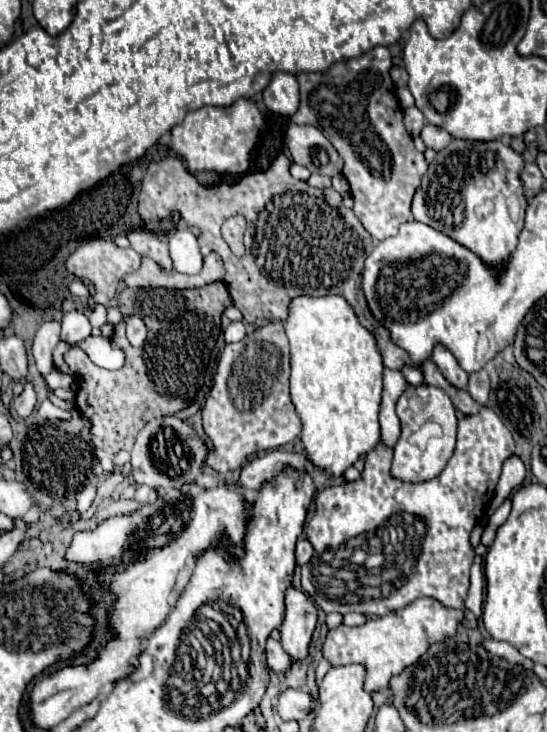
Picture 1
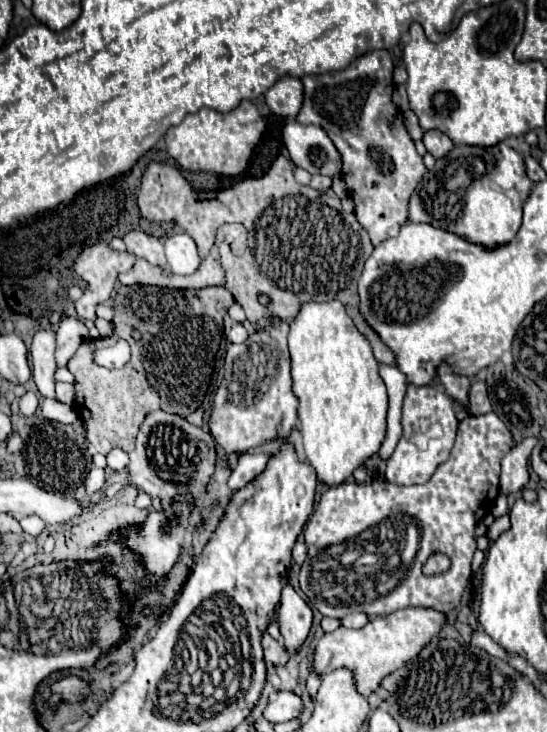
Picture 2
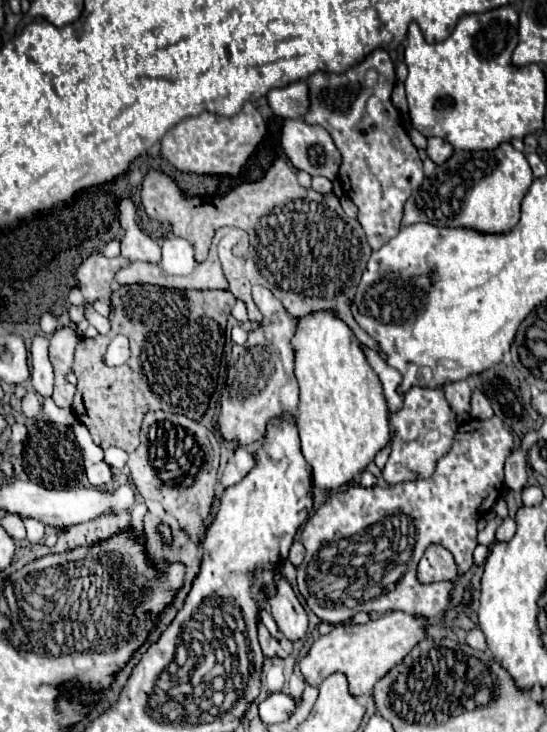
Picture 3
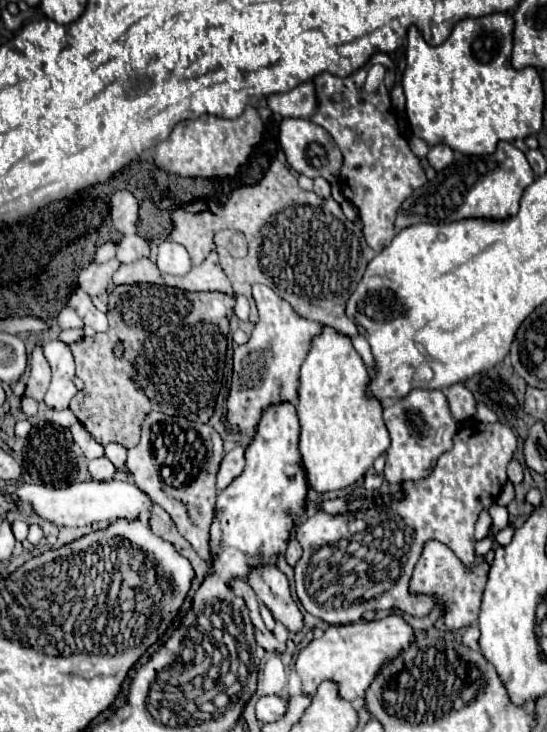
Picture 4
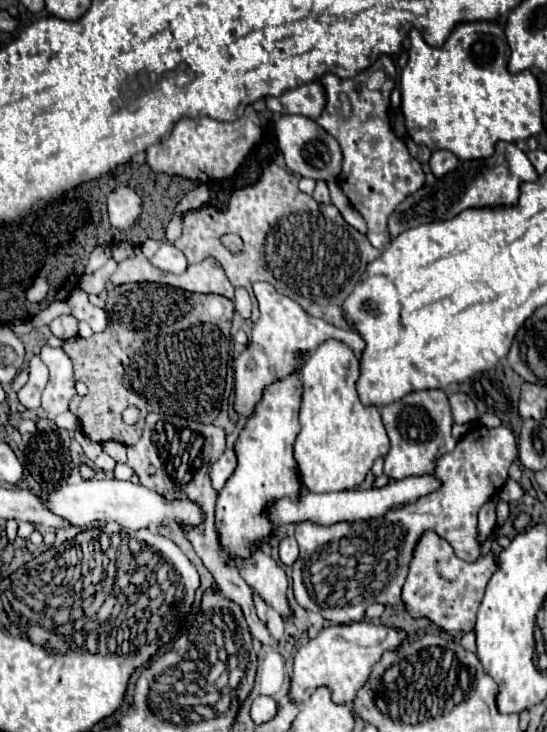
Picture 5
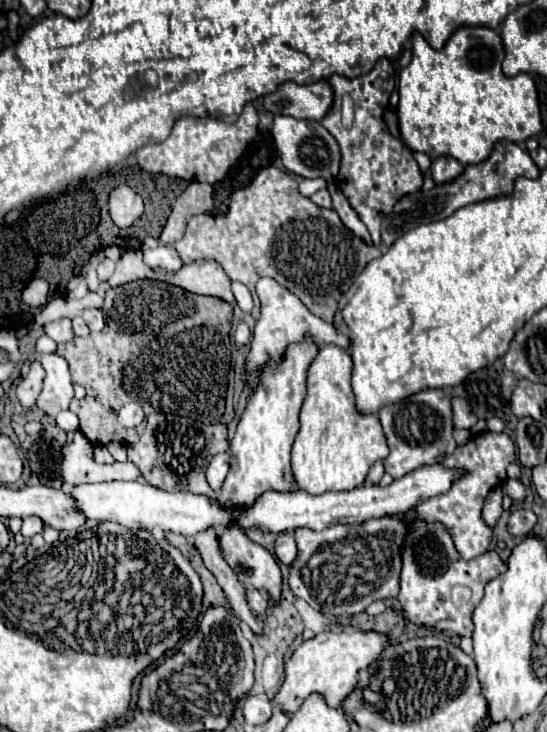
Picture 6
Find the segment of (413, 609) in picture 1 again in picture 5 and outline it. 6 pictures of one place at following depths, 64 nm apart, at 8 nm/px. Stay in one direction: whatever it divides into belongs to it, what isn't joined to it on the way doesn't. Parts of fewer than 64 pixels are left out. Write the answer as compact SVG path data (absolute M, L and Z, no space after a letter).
M352 622L340 626L322 628L322 632L304 644L292 662L292 698L304 702L312 696L318 686L328 686L332 700L336 704L352 704L358 690L366 684L374 664L382 658L386 650L398 648L406 638L406 632L396 626L372 624L372 622Z

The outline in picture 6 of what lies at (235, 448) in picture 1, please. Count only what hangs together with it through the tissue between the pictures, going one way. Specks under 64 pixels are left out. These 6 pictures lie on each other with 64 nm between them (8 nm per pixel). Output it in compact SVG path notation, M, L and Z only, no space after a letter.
M262 278L256 284L256 294L258 294L260 304L262 304L262 316L256 322L254 336L252 336L252 344L250 344L250 352L248 352L248 356L244 360L244 366L242 366L244 384L248 386L250 392L256 390L258 380L266 372L268 362L282 360L286 356L286 350L288 350L290 344L304 342L306 338L310 338L316 346L322 346L322 344L330 344L332 342L332 344L338 344L342 348L350 348L352 342L350 342L350 338L346 334L338 332L338 328L334 324L328 324L322 318L310 314L308 308L292 292L286 292L276 280Z

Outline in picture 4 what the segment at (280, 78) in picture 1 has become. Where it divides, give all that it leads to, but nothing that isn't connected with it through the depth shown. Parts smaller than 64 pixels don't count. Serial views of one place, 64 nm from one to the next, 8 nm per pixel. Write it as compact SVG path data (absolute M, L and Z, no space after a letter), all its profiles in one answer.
M302 82L288 92L270 94L268 106L282 118L310 118L314 114L314 84Z

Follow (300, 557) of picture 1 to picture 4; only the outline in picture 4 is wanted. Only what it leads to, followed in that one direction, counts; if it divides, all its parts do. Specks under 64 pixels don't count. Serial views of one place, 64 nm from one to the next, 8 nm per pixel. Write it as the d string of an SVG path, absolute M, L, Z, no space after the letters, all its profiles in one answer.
M292 538L292 540L288 542L288 550L286 550L286 560L288 560L288 564L294 566L294 564L300 560L300 556L302 556L302 546L298 544L296 538Z

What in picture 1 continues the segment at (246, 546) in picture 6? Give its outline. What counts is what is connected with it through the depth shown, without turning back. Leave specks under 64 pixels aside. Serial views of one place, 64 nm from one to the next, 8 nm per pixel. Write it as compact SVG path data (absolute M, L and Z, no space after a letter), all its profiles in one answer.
M290 586L286 590L286 618L280 626L282 648L294 658L304 660L308 656L308 646L316 628L318 610L314 600Z

